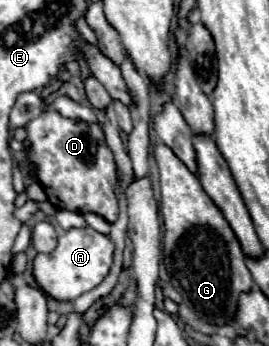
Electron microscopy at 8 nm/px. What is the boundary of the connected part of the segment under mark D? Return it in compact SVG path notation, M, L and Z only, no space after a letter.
M43 110L25 128L29 134L25 160L35 164L35 178L45 188L49 202L57 208L81 214L95 212L113 224L119 216L119 204L113 190L117 168L113 154L105 144L105 134L101 126L81 120L75 122L55 110Z

